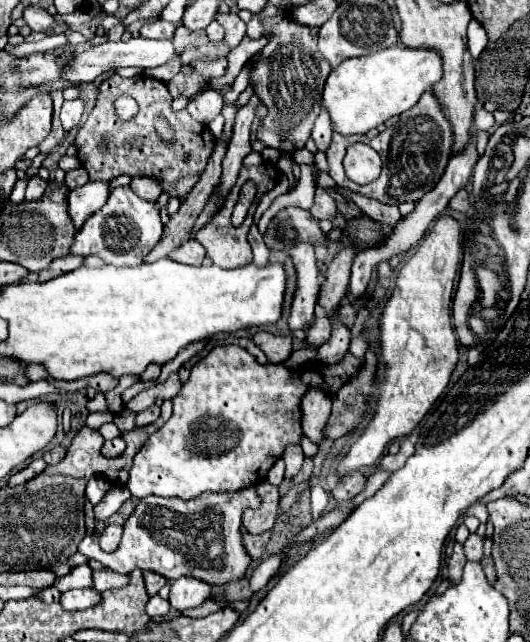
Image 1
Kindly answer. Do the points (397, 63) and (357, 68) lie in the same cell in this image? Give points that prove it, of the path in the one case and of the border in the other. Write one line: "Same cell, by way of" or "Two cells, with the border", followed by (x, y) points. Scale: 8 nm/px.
Same cell, by way of (376, 79)

